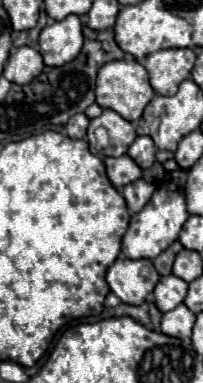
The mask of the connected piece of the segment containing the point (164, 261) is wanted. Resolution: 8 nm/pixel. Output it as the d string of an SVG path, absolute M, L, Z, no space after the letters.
M173 242L165 252L161 252L155 260L153 260L153 266L157 268L157 272L161 276L169 276L171 274L171 266L173 266L173 260L177 256L177 252L181 252L183 246L179 242Z

